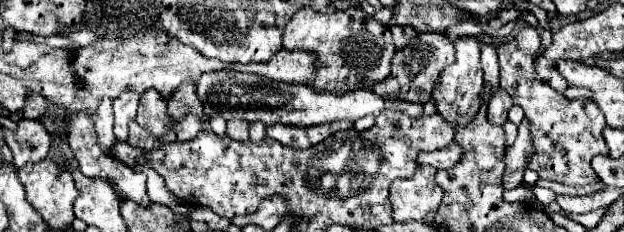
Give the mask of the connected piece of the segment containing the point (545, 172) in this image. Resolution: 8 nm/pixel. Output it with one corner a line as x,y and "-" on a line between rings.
525,25
525,27
519,29
519,33
513,39
509,39
507,43
501,43
499,49
497,49
499,69
501,69
501,89
505,89
511,95
515,105
523,107
525,117
531,121
531,133
533,133
533,139
535,139
535,143
533,143
535,153
531,155
529,169
537,171
541,179
549,179
549,181
557,181
557,183
565,183
565,175
573,175
573,185
595,183
599,179
597,179
597,173
591,169
591,159
595,155
605,155
607,153
605,139
603,139
603,127
607,125
605,117
591,99
579,97
579,99
569,101
567,97
563,97
553,87
545,85
541,79
537,79
533,75
533,53
539,49
539,45
541,45
541,39
539,39
537,29
531,27
531,25

